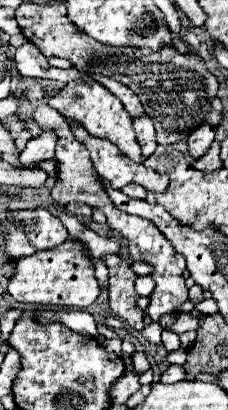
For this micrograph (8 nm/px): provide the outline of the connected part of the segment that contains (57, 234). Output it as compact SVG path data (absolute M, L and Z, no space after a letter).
M37 208L33 212L19 212L23 228L27 228L27 238L35 250L49 250L67 240L67 228L51 212Z

